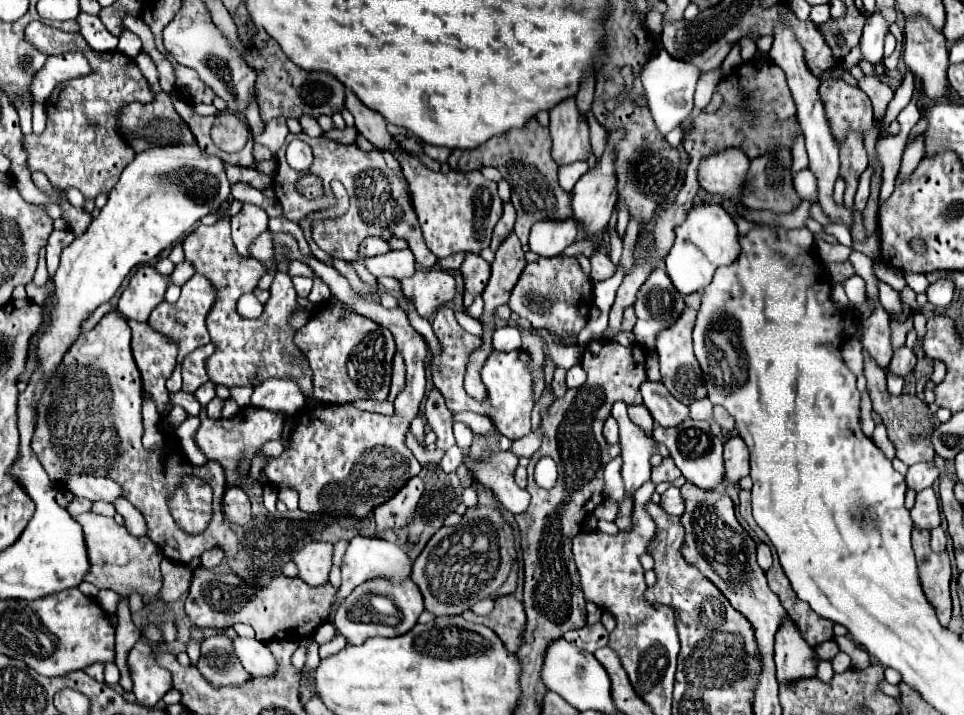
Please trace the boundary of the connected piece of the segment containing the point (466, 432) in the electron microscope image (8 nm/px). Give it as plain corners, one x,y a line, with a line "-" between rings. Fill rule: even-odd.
455,422
455,424
453,424
453,430
455,430
457,446
459,446
463,452
467,452
467,448
471,446
471,438
473,438
471,428
465,426
465,424
461,424
461,422

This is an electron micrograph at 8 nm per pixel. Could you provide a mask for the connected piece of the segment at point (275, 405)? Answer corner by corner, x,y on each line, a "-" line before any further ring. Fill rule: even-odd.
267,380
259,388
255,388
251,402
253,406
293,416
299,408
305,406
305,396
293,380

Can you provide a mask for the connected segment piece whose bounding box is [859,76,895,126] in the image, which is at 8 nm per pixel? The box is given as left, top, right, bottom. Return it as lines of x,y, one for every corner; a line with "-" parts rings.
865,76
863,80
859,80
859,88
871,98
873,102
873,116
875,116
875,122
879,126
883,126
883,116
885,116
885,110
893,98
893,90
881,82
879,78
873,78
873,76

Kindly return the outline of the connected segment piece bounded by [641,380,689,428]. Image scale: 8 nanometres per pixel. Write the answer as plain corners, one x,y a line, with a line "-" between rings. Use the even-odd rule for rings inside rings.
647,380
641,386
641,394
643,394
643,404
649,408
655,422
661,424
663,428
679,426
689,416
689,408
679,400
675,400
663,386
663,382

